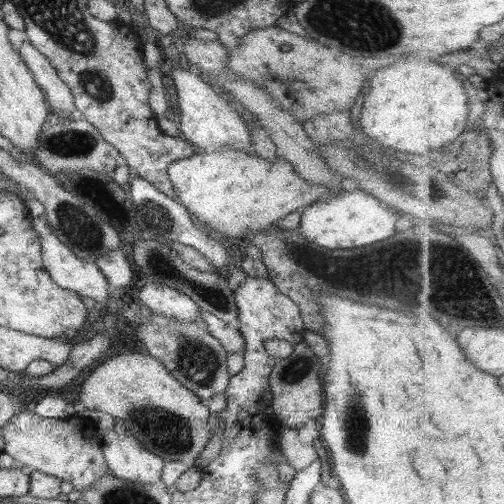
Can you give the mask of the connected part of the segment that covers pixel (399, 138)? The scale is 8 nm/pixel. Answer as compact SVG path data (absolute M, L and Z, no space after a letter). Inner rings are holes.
M411 58L395 62L385 70L369 73L365 82L359 119L363 135L379 142L381 146L405 154L409 154L409 150L411 154L423 154L423 152L431 154L435 148L457 140L468 124L469 98L463 84L457 80L459 76L455 75L455 67L455 64L441 66L431 60L423 62ZM389 80L391 80L391 92L389 92Z

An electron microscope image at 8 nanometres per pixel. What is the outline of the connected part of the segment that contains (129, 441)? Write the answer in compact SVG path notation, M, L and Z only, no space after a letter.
M115 427L101 432L99 437L111 476L133 483L159 483L165 462L143 448L138 440Z

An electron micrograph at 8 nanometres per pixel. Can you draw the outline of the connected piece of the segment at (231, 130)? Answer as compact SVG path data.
M184 65L175 68L171 77L176 88L181 114L177 127L187 143L195 146L197 151L216 150L220 146L233 146L239 152L253 153L250 127L225 100L221 100L217 96L203 76L196 74L196 71Z

